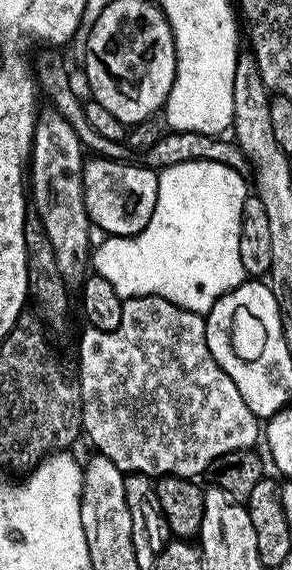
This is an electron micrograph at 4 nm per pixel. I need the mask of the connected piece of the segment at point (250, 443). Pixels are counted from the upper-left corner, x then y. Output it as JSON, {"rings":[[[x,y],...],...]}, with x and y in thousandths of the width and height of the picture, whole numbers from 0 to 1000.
{"rings":[[[449,521],[421,526],[421,567],[394,574],[394,581],[339,581],[315,574],[295,575],[295,584],[277,591],[277,654],[271,674],[277,679],[277,751],[288,765],[305,765],[305,774],[322,781],[329,793],[349,802],[380,805],[394,819],[438,833],[445,830],[493,830],[527,840],[545,837],[658,837],[685,839],[685,830],[719,821],[750,798],[860,788],[884,779],[901,753],[887,733],[832,707],[832,693],[818,693],[818,679],[791,672],[784,660],[760,651],[750,637],[723,623],[709,609],[702,586],[702,556],[682,549],[658,549],[599,532],[555,521]]]}

